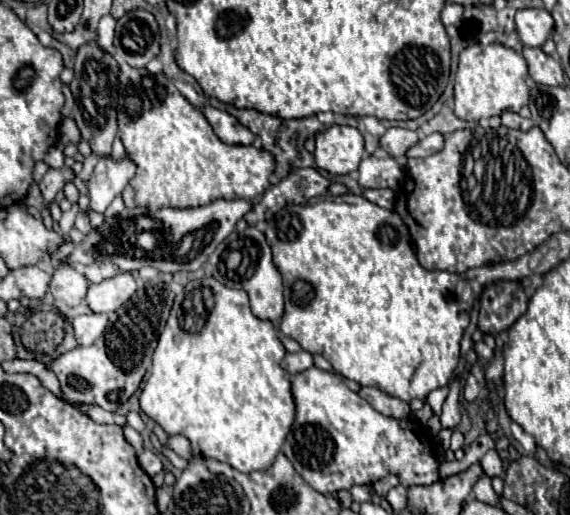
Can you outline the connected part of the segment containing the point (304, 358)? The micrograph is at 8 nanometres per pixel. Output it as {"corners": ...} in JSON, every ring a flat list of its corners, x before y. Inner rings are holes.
{"corners":[[299,351,299,353,287,353,281,367,291,373,291,375,297,375,309,367,313,367,313,355,307,353,307,351]]}

